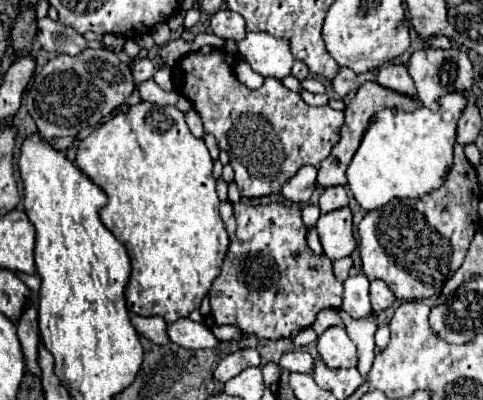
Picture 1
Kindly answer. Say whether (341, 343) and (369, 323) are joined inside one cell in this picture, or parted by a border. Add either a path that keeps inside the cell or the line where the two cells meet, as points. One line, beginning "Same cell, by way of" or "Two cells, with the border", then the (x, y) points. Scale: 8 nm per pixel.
Two cells, with the border (344, 327), (347, 331), (347, 334), (349, 335), (349, 338), (351, 338), (354, 344), (356, 344), (356, 351), (358, 356), (357, 367)

